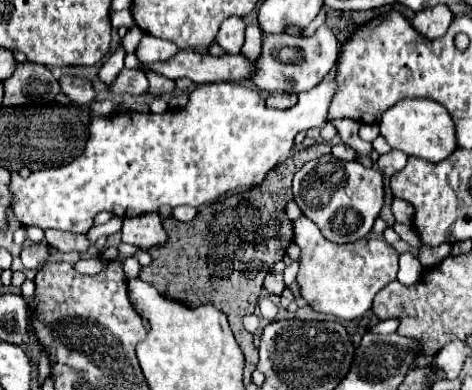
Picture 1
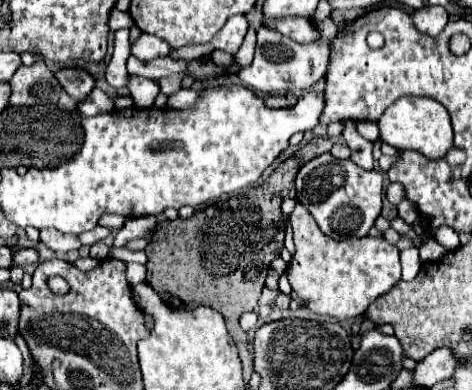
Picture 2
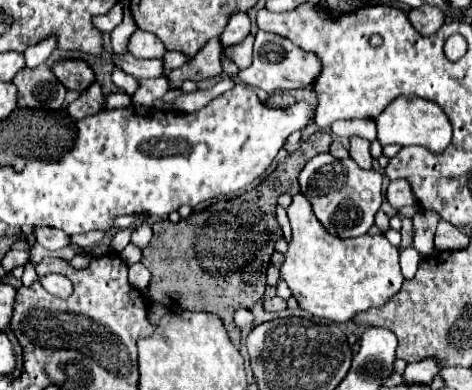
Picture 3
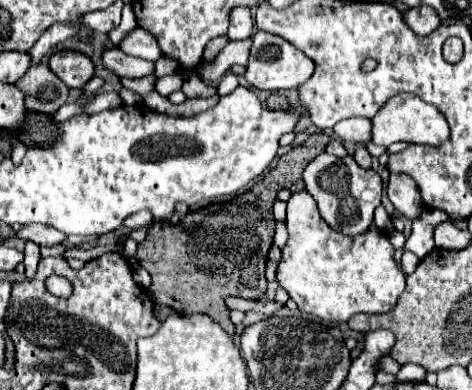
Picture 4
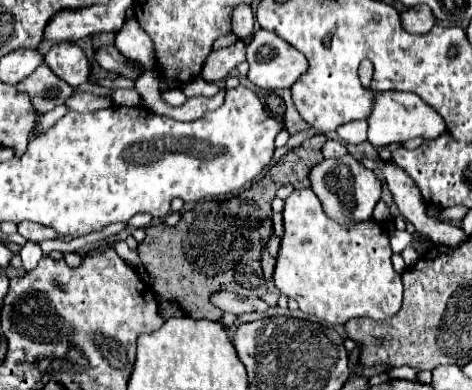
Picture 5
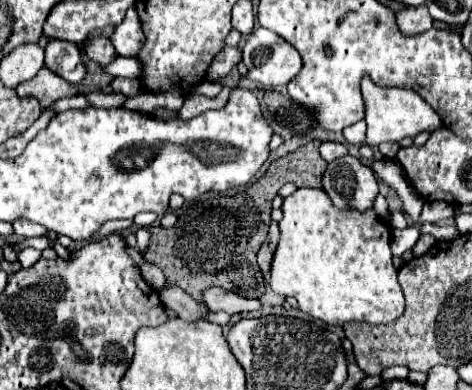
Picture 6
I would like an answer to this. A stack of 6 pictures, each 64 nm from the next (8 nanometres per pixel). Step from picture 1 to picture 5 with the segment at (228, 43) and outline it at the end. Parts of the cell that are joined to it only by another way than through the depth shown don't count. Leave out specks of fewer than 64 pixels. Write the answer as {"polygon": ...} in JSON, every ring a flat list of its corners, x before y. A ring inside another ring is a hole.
{"polygon":[[240,4,232,12,232,34,238,40,246,40,254,34,254,14,248,4]]}

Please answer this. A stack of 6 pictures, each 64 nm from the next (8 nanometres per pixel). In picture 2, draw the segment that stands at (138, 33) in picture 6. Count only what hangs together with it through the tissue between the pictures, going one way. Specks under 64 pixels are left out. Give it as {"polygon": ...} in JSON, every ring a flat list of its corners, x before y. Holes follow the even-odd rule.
{"polygon":[[142,34,134,46,132,46,132,54,138,58,138,60,153,60,159,57,165,57,169,54,171,48,168,46,168,42,152,36,152,34]]}

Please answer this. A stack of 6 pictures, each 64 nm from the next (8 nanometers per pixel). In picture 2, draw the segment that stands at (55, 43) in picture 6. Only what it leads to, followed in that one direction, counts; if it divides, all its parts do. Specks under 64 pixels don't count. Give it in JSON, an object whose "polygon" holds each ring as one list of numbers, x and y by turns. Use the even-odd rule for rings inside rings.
{"polygon":[[64,68,56,72,56,78,66,94,70,94,74,100,82,102,88,98,88,94,94,90,94,78,86,70,78,68]]}

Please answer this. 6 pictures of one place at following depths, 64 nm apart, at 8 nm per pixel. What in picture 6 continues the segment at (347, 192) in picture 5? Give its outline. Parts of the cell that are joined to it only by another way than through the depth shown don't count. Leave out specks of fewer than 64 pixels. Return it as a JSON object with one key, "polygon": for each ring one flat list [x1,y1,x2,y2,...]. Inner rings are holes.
{"polygon":[[346,154,338,160,332,160,328,162,324,174,322,174,322,190,326,192,326,196,330,196,332,204,340,210,358,210,358,212,366,212,372,208,374,204,374,198,378,196,378,182,376,182,376,176,374,172,362,164,358,158]]}

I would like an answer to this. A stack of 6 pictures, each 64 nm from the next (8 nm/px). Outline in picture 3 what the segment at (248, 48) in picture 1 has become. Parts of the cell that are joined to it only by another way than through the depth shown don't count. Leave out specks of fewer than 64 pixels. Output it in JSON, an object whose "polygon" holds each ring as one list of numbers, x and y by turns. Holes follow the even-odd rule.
{"polygon":[[248,34,244,38,244,42,240,42,234,48,228,48,224,52,238,68,248,68,248,64,252,64,252,44,254,44,254,34]]}

